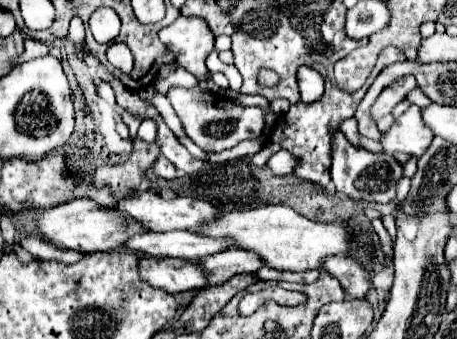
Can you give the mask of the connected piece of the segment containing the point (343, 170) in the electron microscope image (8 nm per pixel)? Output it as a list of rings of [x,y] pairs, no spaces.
[[[336,130],[332,132],[332,164],[330,164],[330,176],[336,186],[336,192],[346,194],[352,200],[366,200],[366,202],[380,202],[388,204],[396,198],[396,184],[404,176],[402,164],[386,154],[386,152],[368,152],[364,148],[356,148],[348,142],[348,138]]]

